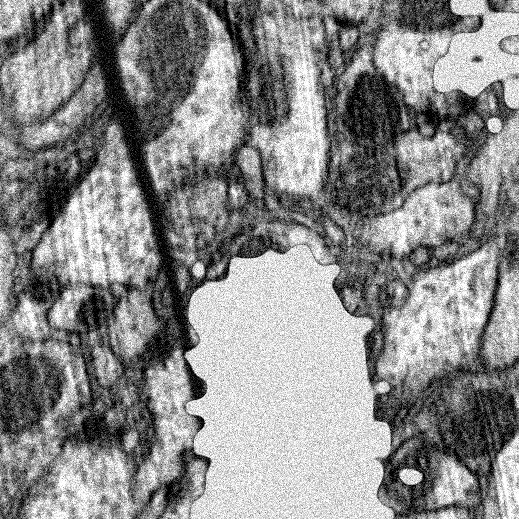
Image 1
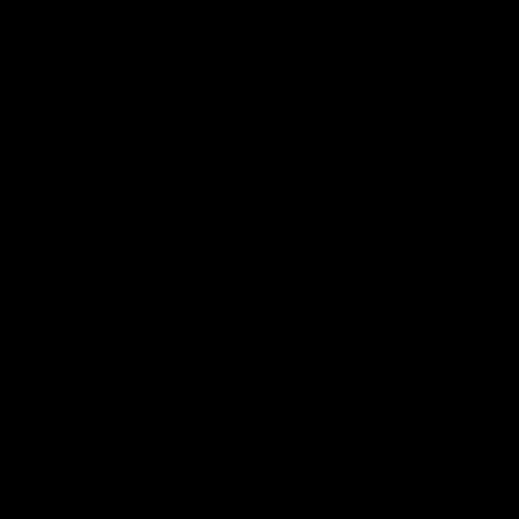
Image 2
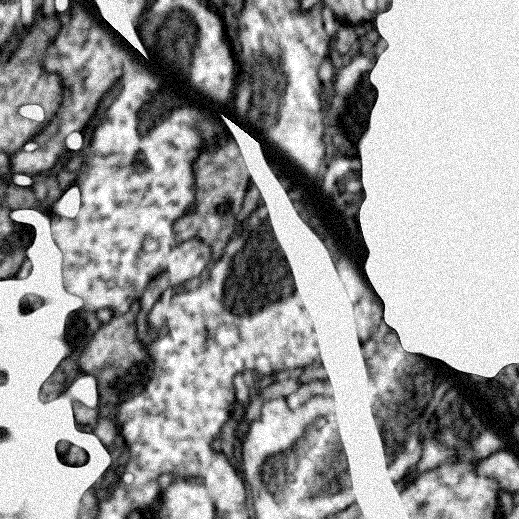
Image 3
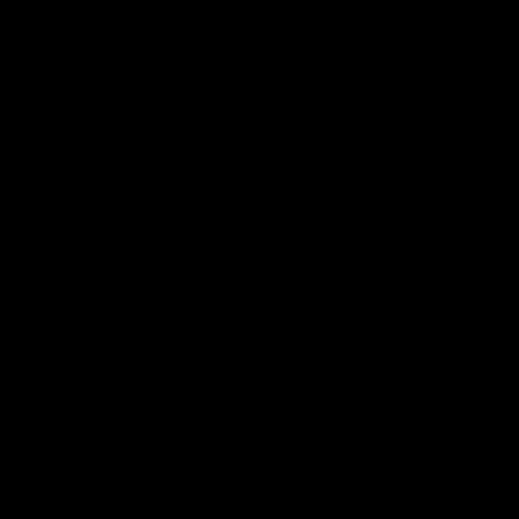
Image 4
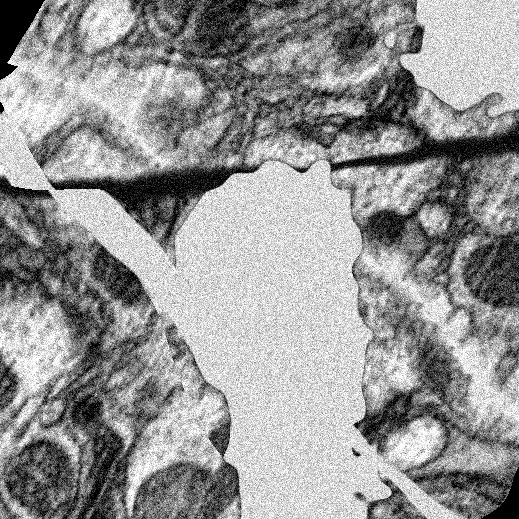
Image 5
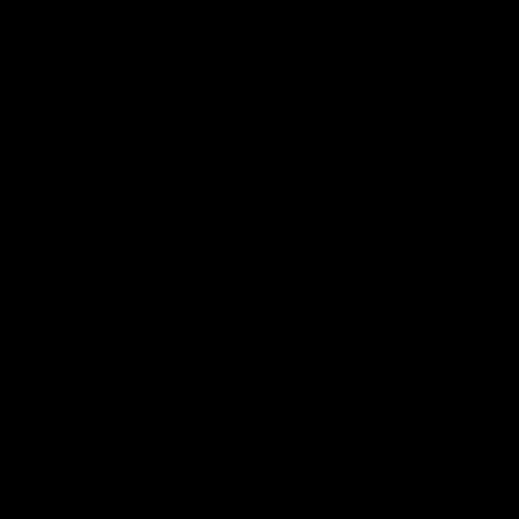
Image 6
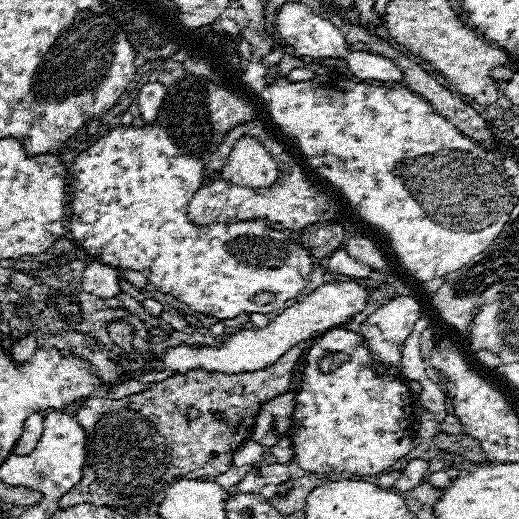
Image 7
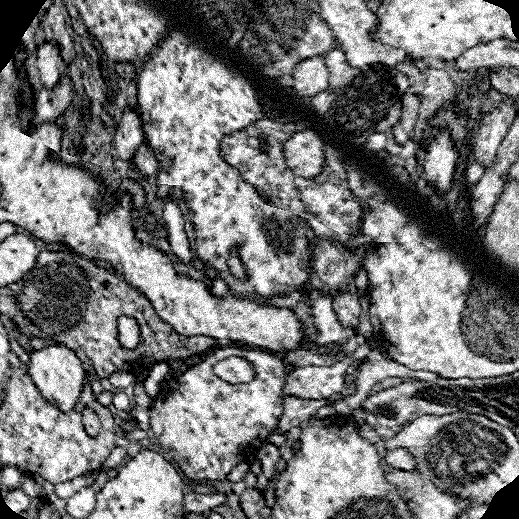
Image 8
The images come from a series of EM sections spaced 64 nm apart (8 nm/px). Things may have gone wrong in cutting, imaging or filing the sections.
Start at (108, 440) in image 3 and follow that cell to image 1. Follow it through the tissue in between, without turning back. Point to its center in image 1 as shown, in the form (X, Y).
(130, 396)

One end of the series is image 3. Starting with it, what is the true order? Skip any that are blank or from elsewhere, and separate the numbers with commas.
3, 1, 5, 7, 8

